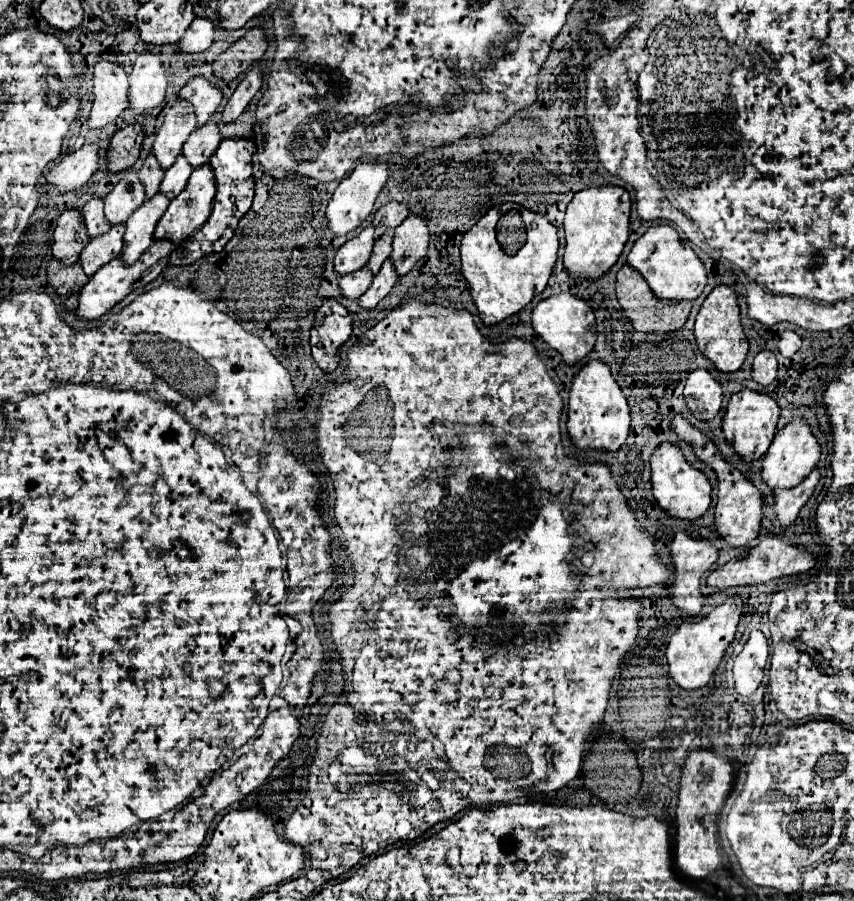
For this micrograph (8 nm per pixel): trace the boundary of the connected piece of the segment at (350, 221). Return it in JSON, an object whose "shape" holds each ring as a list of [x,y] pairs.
{"shape":[[[362,162],[352,170],[352,174],[348,178],[344,178],[340,182],[340,186],[334,190],[332,200],[326,208],[328,226],[336,232],[336,236],[344,236],[344,234],[352,232],[372,214],[376,196],[380,194],[380,190],[384,188],[388,178],[390,178],[390,166],[386,162]]]}

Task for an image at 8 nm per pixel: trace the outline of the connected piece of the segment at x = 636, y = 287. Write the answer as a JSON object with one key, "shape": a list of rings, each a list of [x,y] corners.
{"shape":[[[624,264],[618,270],[616,296],[618,296],[622,310],[630,318],[634,330],[640,330],[640,332],[660,334],[660,332],[678,330],[684,326],[684,322],[688,320],[688,314],[692,310],[690,300],[654,300],[654,292],[650,292],[650,286],[646,284],[646,280],[642,280],[642,276],[638,276],[638,272],[634,272],[634,268],[630,268],[628,264]]]}

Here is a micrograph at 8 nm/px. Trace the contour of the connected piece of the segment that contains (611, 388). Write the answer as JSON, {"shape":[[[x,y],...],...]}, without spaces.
{"shape":[[[602,360],[586,362],[572,380],[568,400],[568,434],[580,450],[618,450],[630,430],[630,408],[618,382],[614,380],[610,366]]]}

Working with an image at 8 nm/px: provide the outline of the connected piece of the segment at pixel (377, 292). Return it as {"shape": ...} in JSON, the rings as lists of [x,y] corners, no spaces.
{"shape":[[[388,258],[386,264],[382,264],[380,272],[374,276],[374,282],[370,284],[370,288],[364,292],[362,298],[358,298],[358,304],[362,308],[366,308],[366,310],[376,308],[376,304],[392,290],[392,286],[396,284],[396,280],[398,280],[398,272],[394,272],[394,264]]]}

